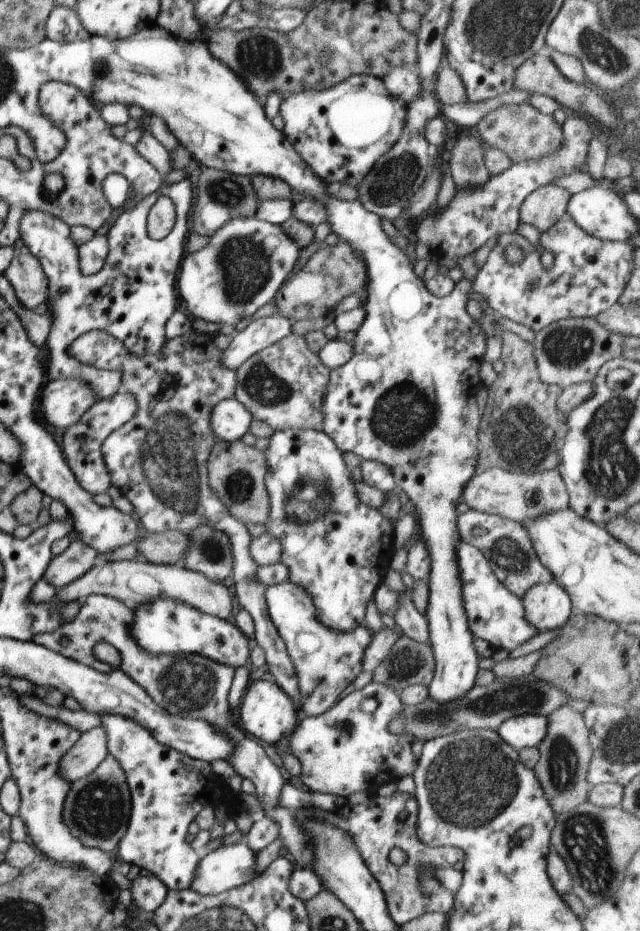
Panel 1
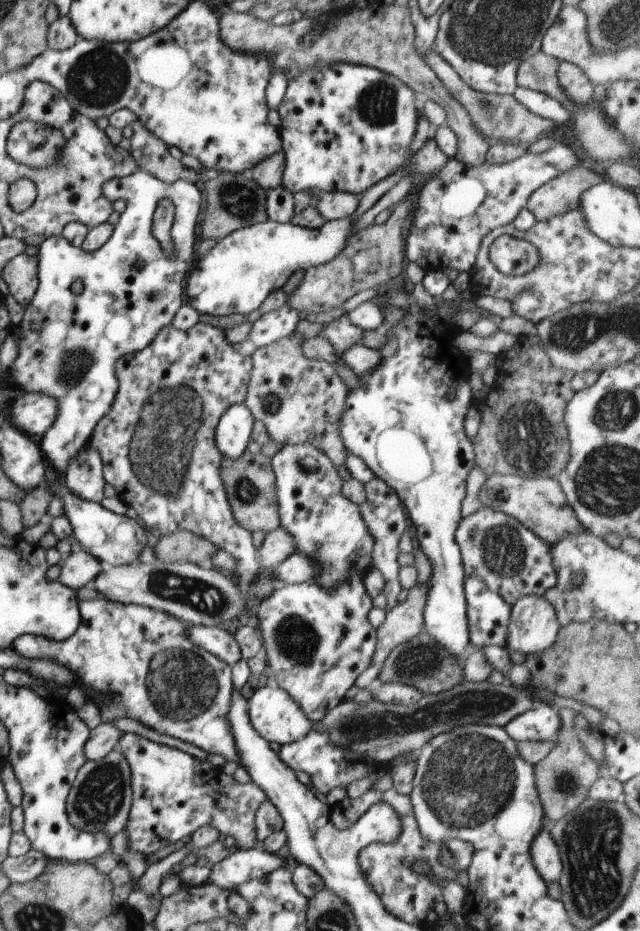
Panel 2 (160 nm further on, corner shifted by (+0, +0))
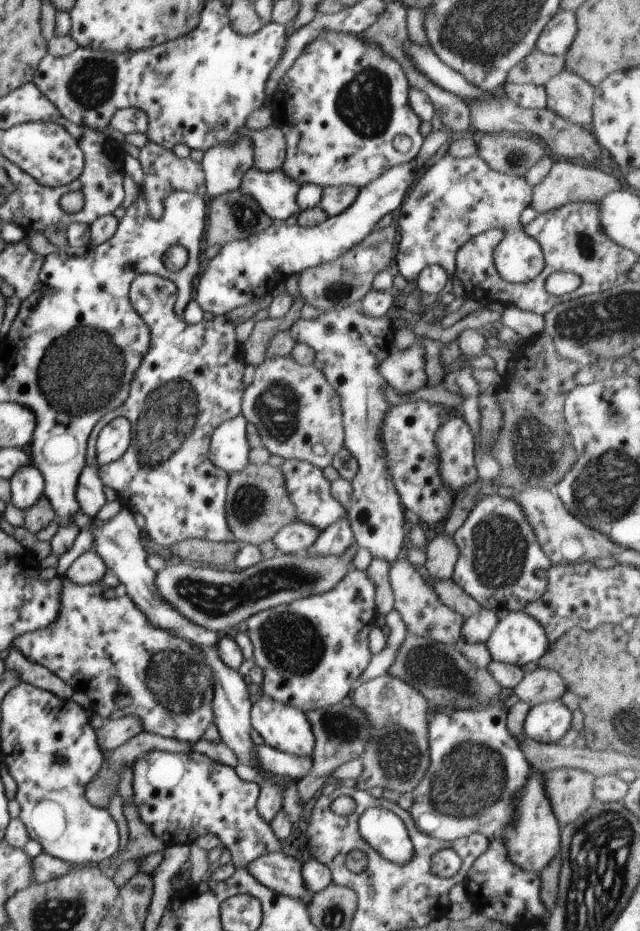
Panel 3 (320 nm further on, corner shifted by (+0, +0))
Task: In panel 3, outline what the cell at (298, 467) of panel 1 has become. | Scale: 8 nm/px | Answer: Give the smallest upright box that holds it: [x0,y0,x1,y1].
[280,459,348,532]

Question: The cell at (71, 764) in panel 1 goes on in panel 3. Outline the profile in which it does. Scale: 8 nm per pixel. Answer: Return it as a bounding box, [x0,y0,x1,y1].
[96,715,144,751]

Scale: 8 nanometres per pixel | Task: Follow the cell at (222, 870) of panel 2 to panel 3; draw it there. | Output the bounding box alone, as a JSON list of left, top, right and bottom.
[246,853,312,904]

